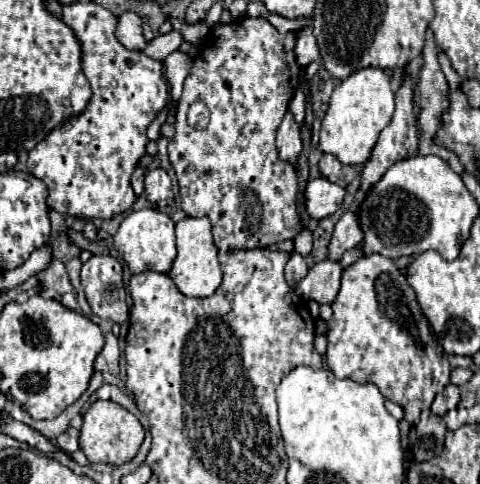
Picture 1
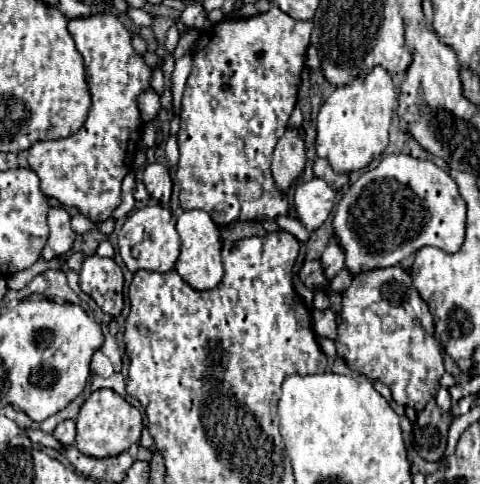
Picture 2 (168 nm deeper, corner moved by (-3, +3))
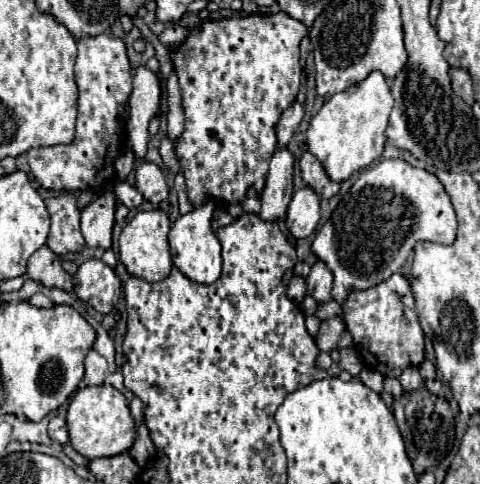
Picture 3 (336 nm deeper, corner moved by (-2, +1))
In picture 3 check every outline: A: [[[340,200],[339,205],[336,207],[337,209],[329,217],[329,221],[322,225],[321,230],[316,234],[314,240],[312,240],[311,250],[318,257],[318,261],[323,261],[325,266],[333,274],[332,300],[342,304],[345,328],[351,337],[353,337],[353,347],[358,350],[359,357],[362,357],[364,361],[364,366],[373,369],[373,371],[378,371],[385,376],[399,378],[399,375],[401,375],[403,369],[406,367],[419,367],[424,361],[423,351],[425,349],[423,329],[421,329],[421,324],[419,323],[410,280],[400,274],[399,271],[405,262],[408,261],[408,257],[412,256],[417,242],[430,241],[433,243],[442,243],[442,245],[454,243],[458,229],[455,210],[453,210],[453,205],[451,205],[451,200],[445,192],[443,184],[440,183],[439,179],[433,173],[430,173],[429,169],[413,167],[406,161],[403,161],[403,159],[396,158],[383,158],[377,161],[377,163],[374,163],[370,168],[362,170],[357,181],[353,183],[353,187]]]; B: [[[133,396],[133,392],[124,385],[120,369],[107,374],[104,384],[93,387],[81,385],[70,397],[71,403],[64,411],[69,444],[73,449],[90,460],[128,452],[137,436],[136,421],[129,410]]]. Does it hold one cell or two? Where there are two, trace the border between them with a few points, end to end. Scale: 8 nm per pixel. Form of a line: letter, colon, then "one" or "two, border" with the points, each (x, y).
A: two, border (398, 272), (391, 274), (386, 279), (364, 290), (353, 290), (342, 304)
B: two, border (104, 384), (111, 384), (129, 400)

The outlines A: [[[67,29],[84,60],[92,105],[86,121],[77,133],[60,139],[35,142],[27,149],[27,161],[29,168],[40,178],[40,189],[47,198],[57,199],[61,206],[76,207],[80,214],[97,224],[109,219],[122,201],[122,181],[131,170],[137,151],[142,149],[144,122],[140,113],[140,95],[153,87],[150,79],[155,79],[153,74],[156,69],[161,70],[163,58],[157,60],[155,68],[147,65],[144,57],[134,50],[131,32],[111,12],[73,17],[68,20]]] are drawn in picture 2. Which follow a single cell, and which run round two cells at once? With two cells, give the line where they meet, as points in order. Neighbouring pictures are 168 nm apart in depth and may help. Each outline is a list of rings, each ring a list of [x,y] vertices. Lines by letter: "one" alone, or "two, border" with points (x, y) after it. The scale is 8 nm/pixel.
A: one

